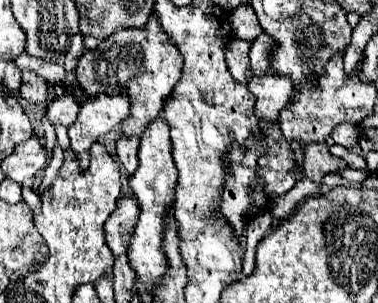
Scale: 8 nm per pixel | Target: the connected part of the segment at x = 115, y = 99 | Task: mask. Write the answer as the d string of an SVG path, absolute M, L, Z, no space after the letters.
M127 93L119 95L95 95L95 99L83 103L77 121L69 127L71 149L77 155L81 169L89 167L89 149L101 133L115 131L123 119L127 119L129 99Z

